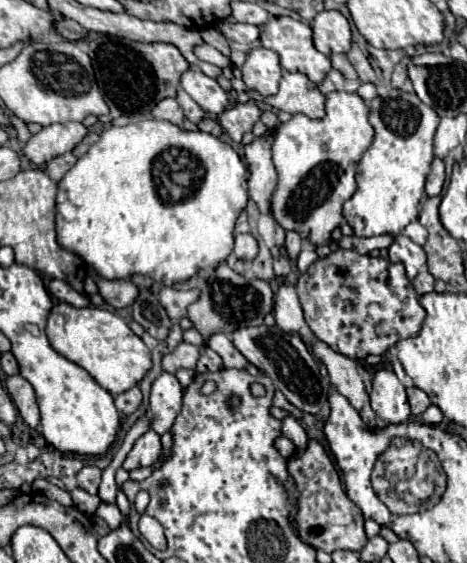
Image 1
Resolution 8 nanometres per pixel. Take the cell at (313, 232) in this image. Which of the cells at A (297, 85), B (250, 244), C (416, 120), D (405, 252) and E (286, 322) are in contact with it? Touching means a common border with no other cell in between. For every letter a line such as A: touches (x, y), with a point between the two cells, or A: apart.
A: touches (315, 118)
B: apart
C: touches (359, 160)
D: apart
E: apart

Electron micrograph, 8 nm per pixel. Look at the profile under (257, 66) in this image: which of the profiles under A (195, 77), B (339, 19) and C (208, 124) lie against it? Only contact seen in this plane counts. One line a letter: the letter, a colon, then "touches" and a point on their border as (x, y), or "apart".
A: apart
B: apart
C: apart

